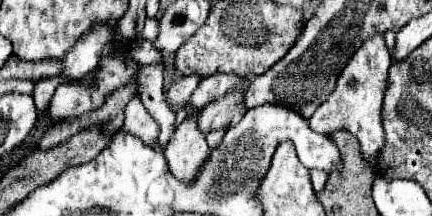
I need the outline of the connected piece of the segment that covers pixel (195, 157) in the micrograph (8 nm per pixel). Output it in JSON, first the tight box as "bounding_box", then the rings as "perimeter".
{"bounding_box":[166,112,210,184],"perimeter":[[[194,112],[176,128],[166,144],[166,162],[174,178],[192,184],[200,174],[202,164],[206,164],[206,158],[210,158],[210,148],[206,136],[198,130],[198,112]]]}

